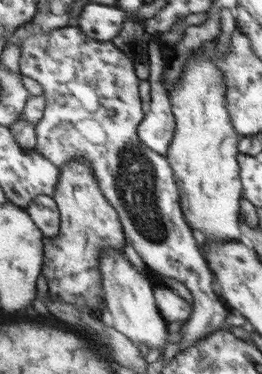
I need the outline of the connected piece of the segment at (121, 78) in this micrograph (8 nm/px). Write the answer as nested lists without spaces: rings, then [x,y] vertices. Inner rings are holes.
[[[80,25],[58,28],[52,32],[38,32],[26,39],[19,37],[19,42],[24,43],[22,72],[37,80],[44,89],[43,95],[48,98],[45,118],[37,124],[37,150],[61,168],[76,156],[88,159],[105,195],[121,215],[125,233],[146,261],[150,272],[159,277],[168,276],[180,280],[193,295],[193,310],[181,328],[183,335],[180,349],[184,351],[208,334],[226,328],[225,319],[229,308],[212,290],[213,272],[200,251],[198,237],[183,216],[181,187],[177,183],[173,164],[169,163],[168,155],[154,151],[142,141],[140,126],[147,113],[144,113],[142,107],[140,77],[136,73],[135,57],[113,42],[103,42],[88,36]]]

